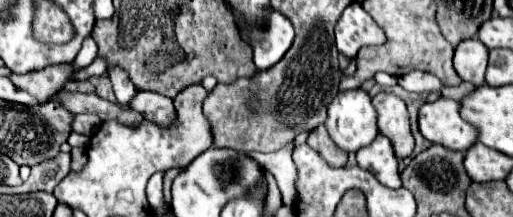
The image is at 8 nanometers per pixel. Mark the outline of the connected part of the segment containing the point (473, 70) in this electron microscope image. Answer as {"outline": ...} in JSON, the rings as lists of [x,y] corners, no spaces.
{"outline":[[[478,38],[464,40],[456,46],[454,68],[464,82],[482,86],[484,74],[486,74],[486,64],[488,64],[488,48]]]}

